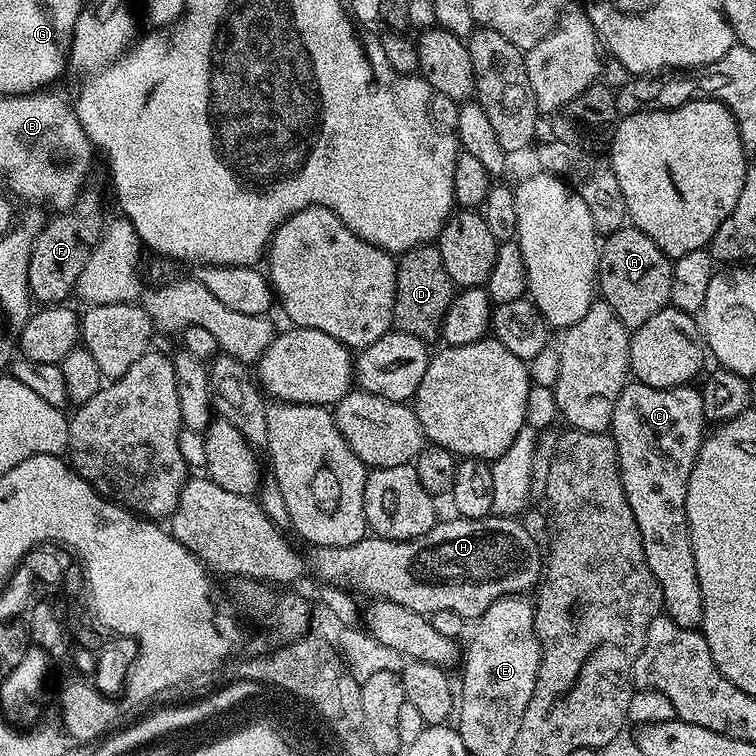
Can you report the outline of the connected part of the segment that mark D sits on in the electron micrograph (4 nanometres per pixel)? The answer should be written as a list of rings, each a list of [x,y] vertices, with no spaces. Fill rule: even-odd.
[[[435,243],[419,244],[417,248],[412,248],[409,252],[403,253],[395,261],[396,266],[396,297],[394,298],[394,314],[392,323],[397,329],[406,334],[414,334],[422,338],[425,342],[432,342],[440,336],[440,327],[444,325],[444,315],[450,306],[454,295],[454,285],[450,274],[442,266],[442,254]]]

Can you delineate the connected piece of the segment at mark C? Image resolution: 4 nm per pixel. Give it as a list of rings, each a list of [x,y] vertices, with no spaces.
[[[639,382],[625,384],[614,402],[610,435],[616,444],[622,490],[626,494],[626,502],[630,502],[630,510],[634,510],[634,522],[638,522],[638,530],[642,534],[642,550],[646,554],[646,562],[654,578],[658,578],[664,599],[664,612],[674,622],[678,622],[678,626],[699,629],[704,622],[702,586],[698,586],[698,570],[694,566],[694,550],[686,522],[686,486],[690,482],[690,470],[694,470],[694,462],[706,435],[699,387],[655,388]]]

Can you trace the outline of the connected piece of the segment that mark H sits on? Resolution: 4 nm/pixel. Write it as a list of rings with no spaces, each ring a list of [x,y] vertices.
[[[495,514],[484,516],[481,520],[451,519],[441,519],[433,528],[426,530],[426,534],[413,540],[387,540],[368,534],[350,546],[313,547],[312,572],[324,584],[335,584],[338,588],[357,593],[369,592],[369,597],[398,602],[398,606],[406,606],[406,610],[425,614],[454,610],[454,614],[465,618],[478,618],[503,596],[528,594],[539,585],[542,579],[542,548],[519,524],[519,519]]]

